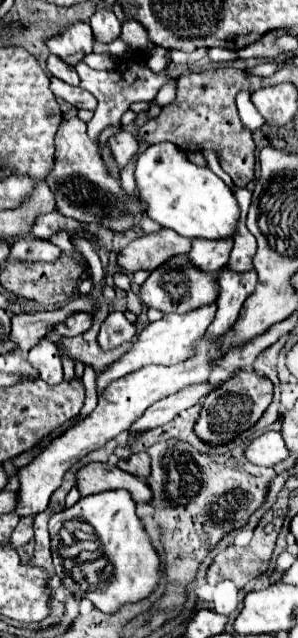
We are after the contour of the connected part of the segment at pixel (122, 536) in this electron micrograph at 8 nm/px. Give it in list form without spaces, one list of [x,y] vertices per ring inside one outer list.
[[[107,490],[107,492],[83,496],[71,508],[57,512],[49,520],[49,532],[51,532],[53,542],[59,534],[61,524],[67,520],[89,522],[95,528],[97,538],[101,540],[103,554],[107,556],[109,564],[113,564],[113,572],[111,572],[109,580],[103,586],[85,592],[89,596],[89,600],[101,612],[117,612],[119,606],[123,606],[127,602],[137,602],[151,594],[151,590],[155,588],[155,584],[159,580],[159,556],[157,556],[155,548],[151,546],[147,532],[141,528],[141,520],[135,514],[135,502],[127,490]]]

